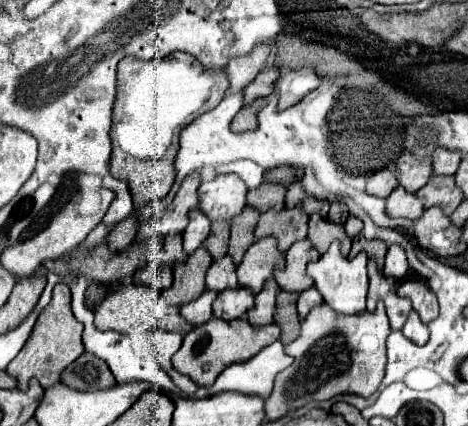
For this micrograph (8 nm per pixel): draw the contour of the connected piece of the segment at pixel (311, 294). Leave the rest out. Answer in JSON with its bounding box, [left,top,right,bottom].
[297,287,323,317]

